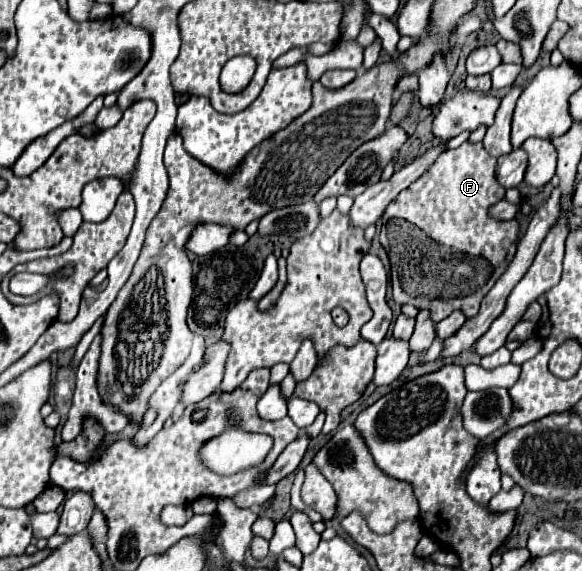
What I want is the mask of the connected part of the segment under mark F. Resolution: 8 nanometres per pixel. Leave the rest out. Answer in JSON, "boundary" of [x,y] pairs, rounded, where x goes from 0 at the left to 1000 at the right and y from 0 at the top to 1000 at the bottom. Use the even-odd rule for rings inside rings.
{"boundary":[[[797,249],[784,263],[759,266],[742,284],[739,298],[667,357],[656,375],[656,396],[667,392],[667,403],[653,399],[653,424],[660,420],[667,431],[663,441],[674,462],[670,487],[677,525],[684,532],[711,532],[722,543],[735,539],[746,564],[773,553],[780,543],[794,543],[801,557],[821,550],[828,522],[866,480],[863,459],[873,462],[890,431],[890,385],[869,389],[838,375],[842,361],[866,347],[866,336],[869,333],[856,326],[852,315],[852,280],[835,270],[828,249]],[[735,420],[753,427],[753,441],[732,431],[722,438],[725,427],[739,427]],[[832,455],[849,469],[849,476],[832,476],[832,469],[825,469],[832,462],[814,462]]]}

